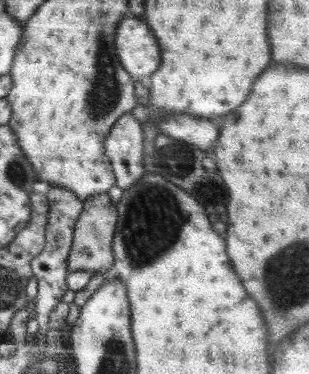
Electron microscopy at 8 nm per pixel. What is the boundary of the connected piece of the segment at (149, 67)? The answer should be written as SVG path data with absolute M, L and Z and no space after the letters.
M125 17L121 21L117 27L115 45L123 69L134 80L150 77L161 63L161 51L157 47L155 35L151 33L149 37L147 23L135 17Z

